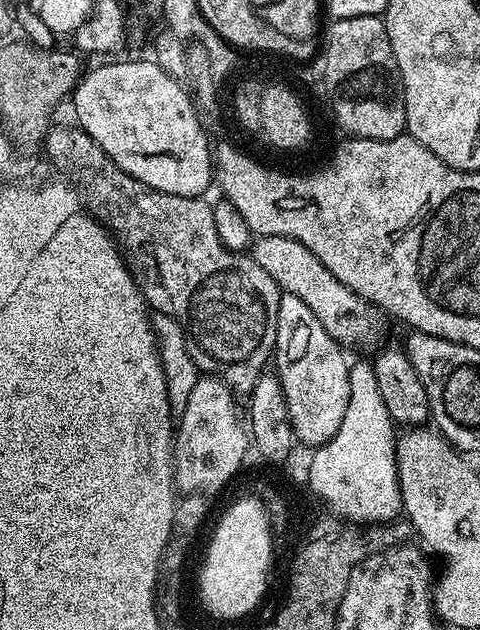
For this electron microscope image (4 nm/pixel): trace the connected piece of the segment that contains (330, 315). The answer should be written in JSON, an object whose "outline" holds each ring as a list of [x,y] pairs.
{"outline":[[[264,235],[251,243],[249,254],[257,265],[261,265],[261,269],[265,269],[265,273],[269,273],[269,277],[273,277],[280,292],[301,297],[301,301],[313,309],[313,315],[321,321],[325,333],[344,348],[371,347],[382,337],[384,320],[380,312],[360,295],[354,295],[349,288],[341,285],[341,281],[337,281],[337,277],[321,265],[319,258],[301,245],[301,241],[280,235]]]}

